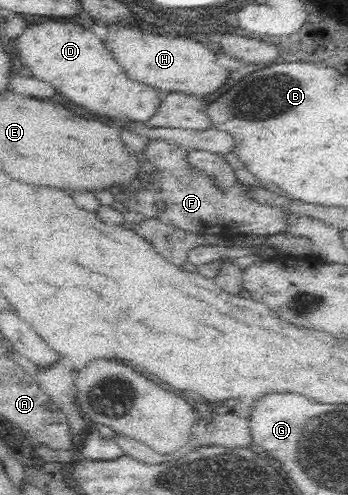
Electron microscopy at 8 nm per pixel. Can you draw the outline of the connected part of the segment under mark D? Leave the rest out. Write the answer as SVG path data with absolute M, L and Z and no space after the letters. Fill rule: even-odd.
M38 18L37 23L30 23L18 36L18 58L34 78L52 84L70 102L104 116L145 123L158 108L156 90L128 80L100 40L88 30L70 22Z

